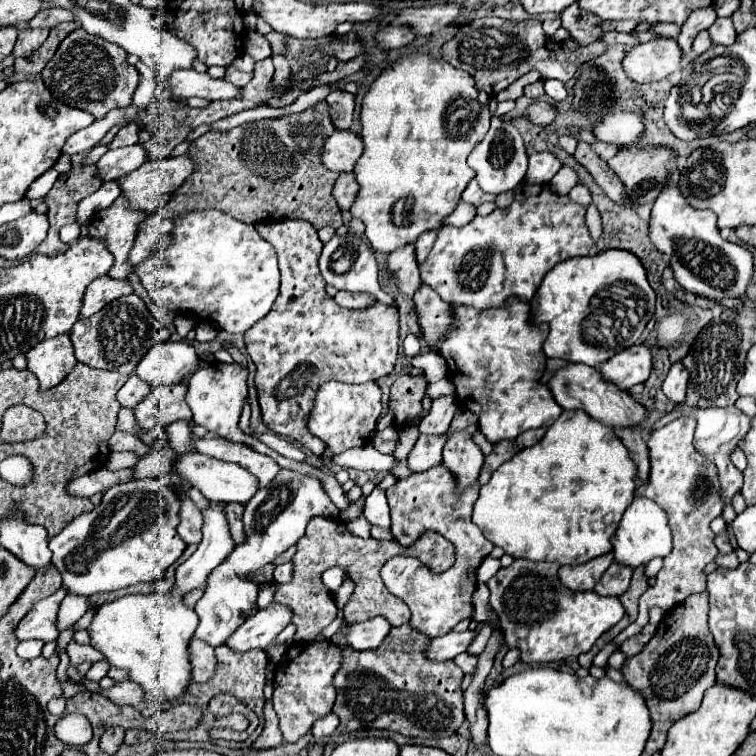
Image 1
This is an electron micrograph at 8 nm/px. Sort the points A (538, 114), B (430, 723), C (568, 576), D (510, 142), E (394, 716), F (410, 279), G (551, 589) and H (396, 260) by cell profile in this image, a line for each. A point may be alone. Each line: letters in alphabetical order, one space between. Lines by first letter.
A
B E
C
D
F H
G

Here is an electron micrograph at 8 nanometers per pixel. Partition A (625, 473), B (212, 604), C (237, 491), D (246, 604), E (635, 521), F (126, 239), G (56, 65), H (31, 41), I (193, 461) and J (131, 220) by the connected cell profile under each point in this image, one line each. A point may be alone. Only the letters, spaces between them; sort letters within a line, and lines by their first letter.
A
B D
C I
E
F J
G
H

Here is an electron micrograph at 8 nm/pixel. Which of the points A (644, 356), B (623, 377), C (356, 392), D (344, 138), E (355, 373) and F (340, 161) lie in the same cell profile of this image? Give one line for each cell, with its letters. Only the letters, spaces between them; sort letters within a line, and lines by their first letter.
A B
C
D F
E

